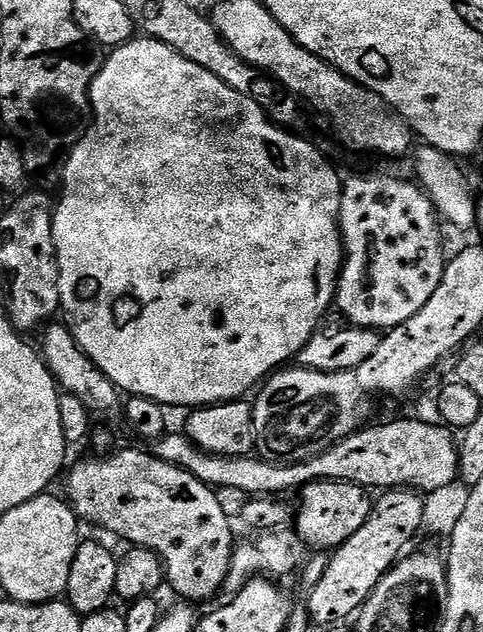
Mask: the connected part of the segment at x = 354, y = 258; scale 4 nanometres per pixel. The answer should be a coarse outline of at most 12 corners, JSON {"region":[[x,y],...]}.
{"region":[[343,181],[336,310],[389,332],[440,288],[417,181]]}

